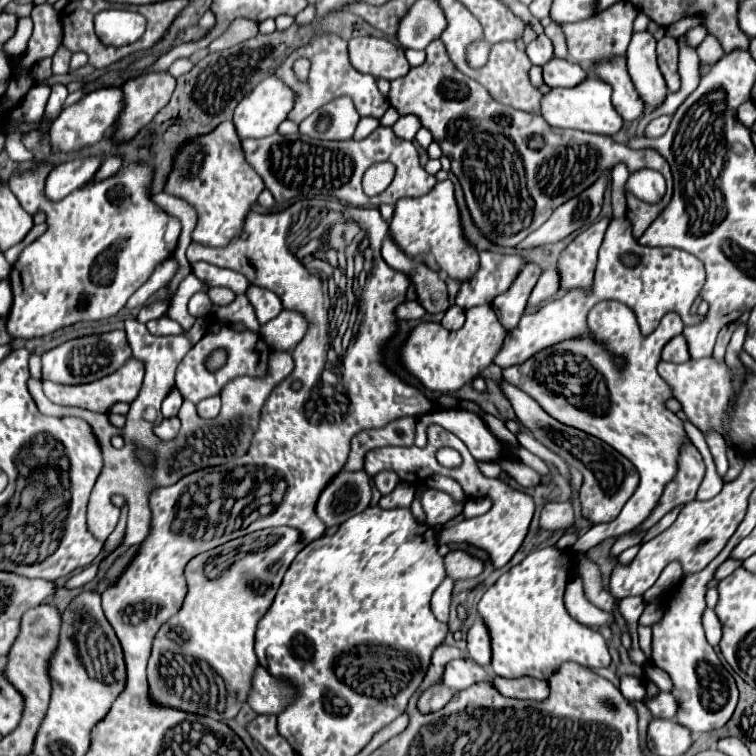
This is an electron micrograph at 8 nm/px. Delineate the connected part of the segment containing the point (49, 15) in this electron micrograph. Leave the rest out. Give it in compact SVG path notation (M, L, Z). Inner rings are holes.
M50 4L34 6L32 10L34 20L34 34L28 42L28 50L22 56L24 66L36 64L40 58L52 56L56 48L62 44L62 22L60 14Z

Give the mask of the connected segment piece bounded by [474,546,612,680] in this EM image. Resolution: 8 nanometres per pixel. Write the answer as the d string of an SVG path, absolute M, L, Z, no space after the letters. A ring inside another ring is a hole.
M556 546L536 550L528 554L520 564L512 566L494 586L478 602L478 618L474 624L486 624L492 640L492 670L504 678L518 678L518 676L534 676L540 680L548 680L560 664L572 660L586 668L606 668L610 666L610 650L602 634L586 624L576 622L564 604L564 592L574 572L574 554L570 550L558 550Z

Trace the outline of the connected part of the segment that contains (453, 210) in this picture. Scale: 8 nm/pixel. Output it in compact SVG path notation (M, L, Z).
M450 180L438 182L428 194L418 198L402 198L394 204L394 216L390 222L390 236L406 254L432 254L438 268L450 276L450 272L478 272L480 252L464 238L460 210L454 198L454 184Z

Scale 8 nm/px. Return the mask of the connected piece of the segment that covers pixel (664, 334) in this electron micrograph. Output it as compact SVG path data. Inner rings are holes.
M612 300L600 302L596 304L596 308L590 310L588 316L588 324L592 326L592 330L600 330L600 344L598 340L566 340L562 344L556 344L554 348L546 348L546 352L540 352L538 356L532 356L522 366L518 364L502 370L504 382L510 382L524 390L550 416L554 416L562 424L592 432L592 436L598 436L600 440L610 444L638 468L640 484L618 518L606 524L594 524L574 544L574 552L582 554L606 538L618 538L626 532L632 532L652 514L666 484L672 482L678 472L680 452L688 440L684 422L666 408L666 400L672 398L672 388L656 372L660 356L662 360L674 363L690 360L688 344L682 336L684 324L678 314L670 312L666 314L666 318L662 318L654 334L642 336L635 317L626 304L618 304ZM610 354L622 354L628 360L628 370L618 372L610 360ZM598 366L600 384L584 384L590 370Z

